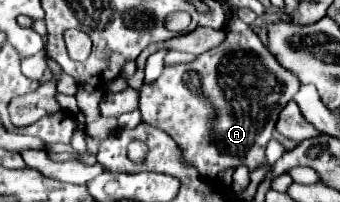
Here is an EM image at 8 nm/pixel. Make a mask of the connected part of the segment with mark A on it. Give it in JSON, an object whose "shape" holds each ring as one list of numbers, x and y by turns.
{"shape":[[236,19,226,27,224,43,198,55,192,63,164,67,162,75,154,83,140,87,140,113,144,123,166,131,176,141,184,165,192,165,202,175,214,179,224,169,246,165,254,171,266,165,264,149,272,139,278,113,292,101,298,87,298,79,294,79,294,75,290,75,290,71,286,71,286,67,282,67,270,51,266,51,266,45,250,29,250,25]]}

